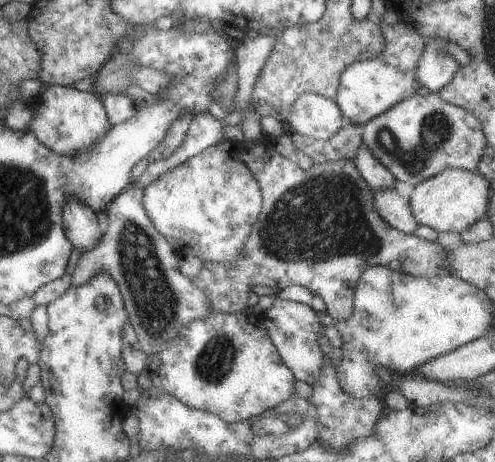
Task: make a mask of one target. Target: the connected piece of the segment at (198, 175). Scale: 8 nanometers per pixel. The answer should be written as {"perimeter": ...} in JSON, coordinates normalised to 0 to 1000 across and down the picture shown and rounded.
{"perimeter":[[[430,314],[329,374],[317,390],[291,407],[289,442],[297,468],[329,515],[364,556],[392,554],[404,565],[455,569],[493,539],[511,483],[529,448],[529,424],[515,383],[477,342],[461,314]]]}

